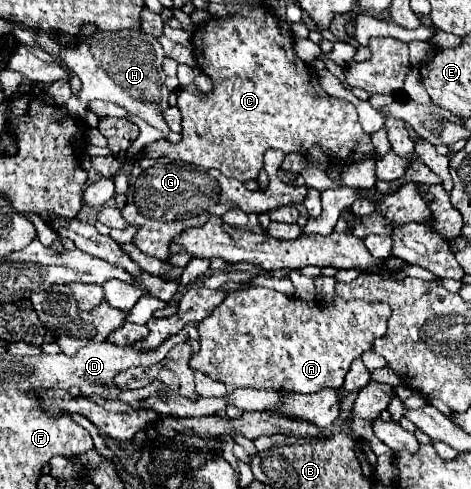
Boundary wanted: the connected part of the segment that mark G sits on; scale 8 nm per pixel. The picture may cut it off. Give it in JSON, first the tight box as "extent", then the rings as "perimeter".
{"extent":[121,149,307,262],"perimeter":[[[269,149],[265,153],[265,172],[269,174],[269,188],[265,192],[249,192],[241,182],[233,178],[225,178],[219,170],[199,170],[189,166],[187,162],[153,162],[139,158],[133,164],[129,176],[127,204],[121,208],[121,216],[129,226],[137,226],[137,234],[133,244],[143,252],[161,262],[169,260],[169,246],[175,236],[185,232],[187,228],[197,228],[205,224],[209,216],[223,216],[231,208],[241,208],[243,212],[269,212],[273,208],[301,204],[307,196],[305,186],[287,186],[281,182],[279,170],[285,158],[280,150]]]}

